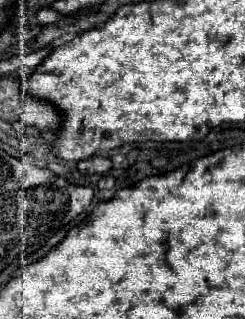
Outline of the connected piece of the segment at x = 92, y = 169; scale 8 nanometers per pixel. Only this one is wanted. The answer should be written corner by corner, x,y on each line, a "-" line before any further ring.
92,157
92,159
86,159
86,161
80,161
78,163
78,169
82,173
106,173
112,169
112,161
108,157

